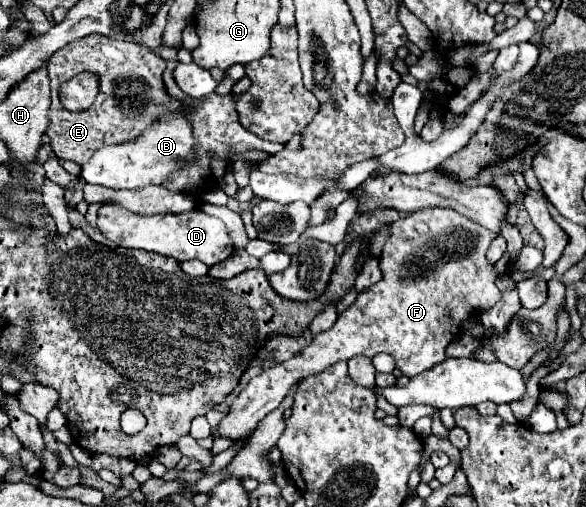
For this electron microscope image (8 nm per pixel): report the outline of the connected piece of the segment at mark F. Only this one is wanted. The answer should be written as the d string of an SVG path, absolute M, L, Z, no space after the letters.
M427 208L413 212L405 218L399 218L391 224L391 238L387 240L383 254L379 258L379 268L383 272L383 278L373 284L369 290L363 290L355 302L343 310L333 324L331 330L325 330L313 338L309 346L303 348L301 354L293 356L287 362L275 364L273 368L261 372L255 376L233 400L229 412L223 416L223 420L217 424L217 436L229 438L229 440L239 440L247 432L253 432L257 424L271 414L281 400L287 396L289 388L295 382L301 382L301 378L309 374L319 374L327 366L339 362L339 360L351 360L355 354L357 356L367 356L373 358L379 352L387 352L395 358L397 368L405 376L417 376L419 372L433 368L435 364L445 360L445 348L447 344L459 336L461 324L475 312L475 310L489 310L499 298L501 290L495 286L495 270L493 266L487 264L485 252L489 244L493 242L495 234L483 228L481 224L459 216L457 212L449 208Z

